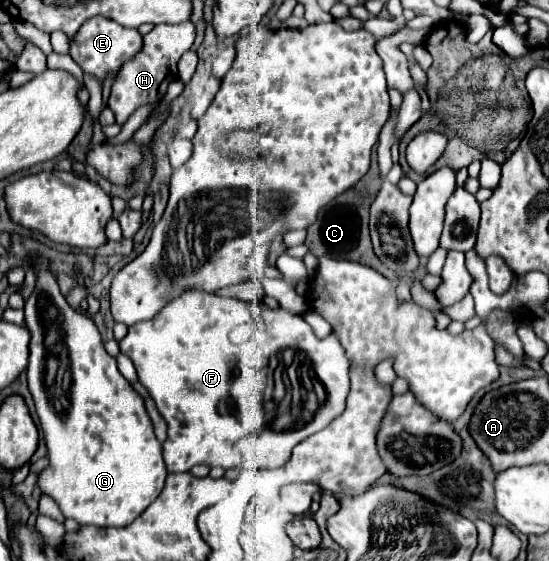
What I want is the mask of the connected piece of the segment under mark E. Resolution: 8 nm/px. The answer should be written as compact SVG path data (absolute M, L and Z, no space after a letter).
M94 16L88 22L84 22L80 26L80 30L70 38L70 52L68 54L86 74L90 74L92 78L96 78L104 84L104 80L108 76L112 76L112 78L118 76L120 68L142 50L142 44L144 44L144 40L138 30L124 28L104 16Z

